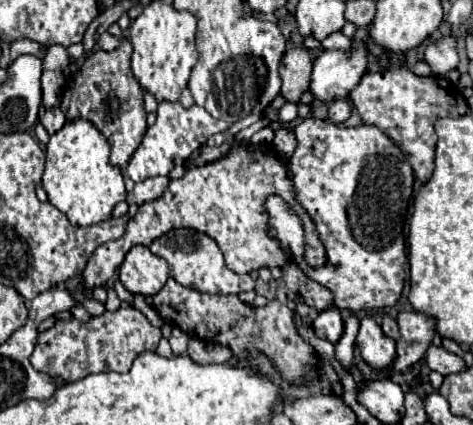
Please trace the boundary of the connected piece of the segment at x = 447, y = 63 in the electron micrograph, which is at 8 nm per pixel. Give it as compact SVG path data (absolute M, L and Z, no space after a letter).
M443 37L425 49L425 63L431 67L433 75L447 75L451 69L457 67L457 41L453 37Z

